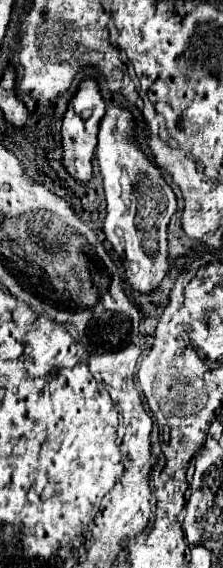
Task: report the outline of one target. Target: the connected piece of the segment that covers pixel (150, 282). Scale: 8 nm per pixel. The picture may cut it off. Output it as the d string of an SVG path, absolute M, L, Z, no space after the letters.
M108 107L100 123L96 147L96 159L100 165L100 173L104 175L104 193L108 203L104 233L110 237L112 229L122 229L124 267L128 271L128 281L134 291L152 293L160 287L170 269L168 221L176 211L176 197L170 185L164 181L160 169L136 147L132 135L132 115L128 111L122 111L120 107Z

